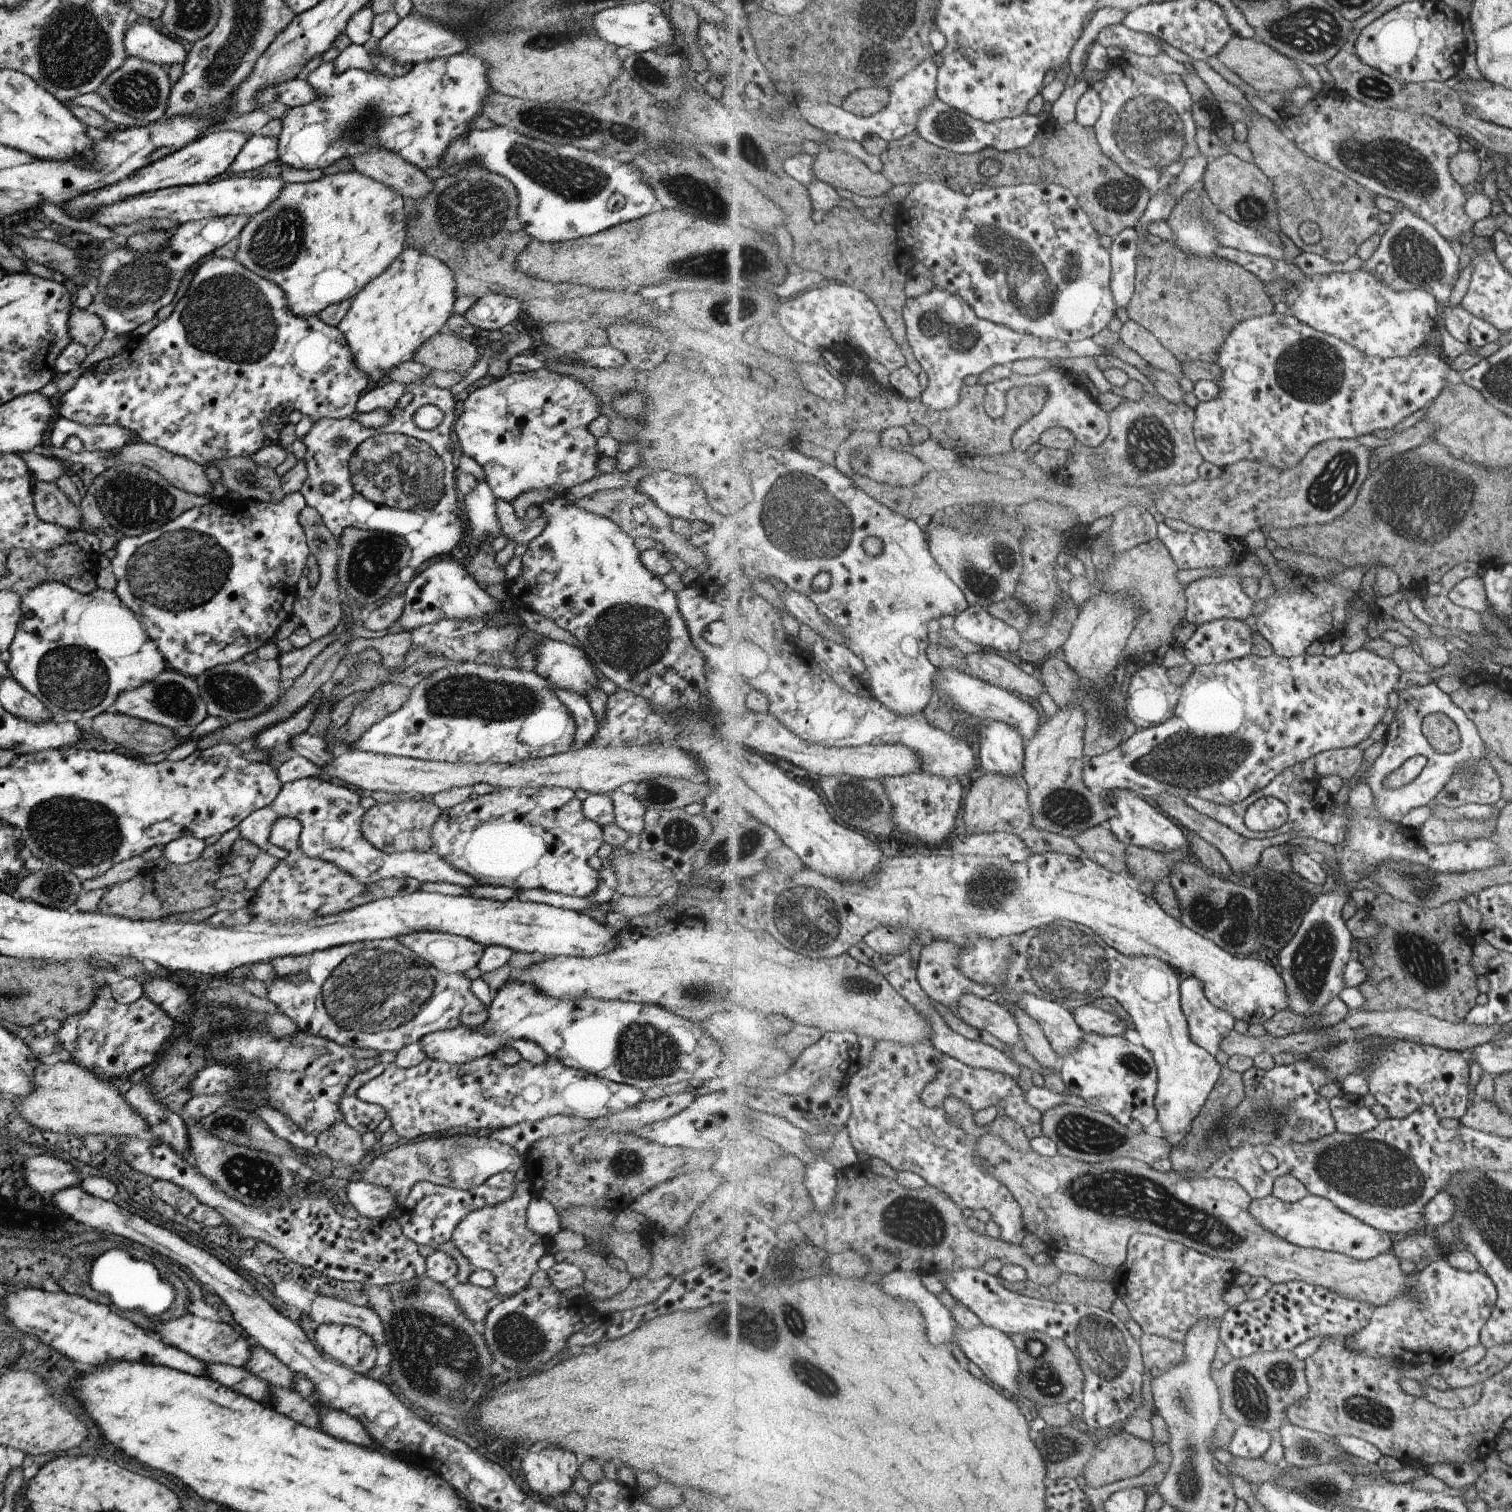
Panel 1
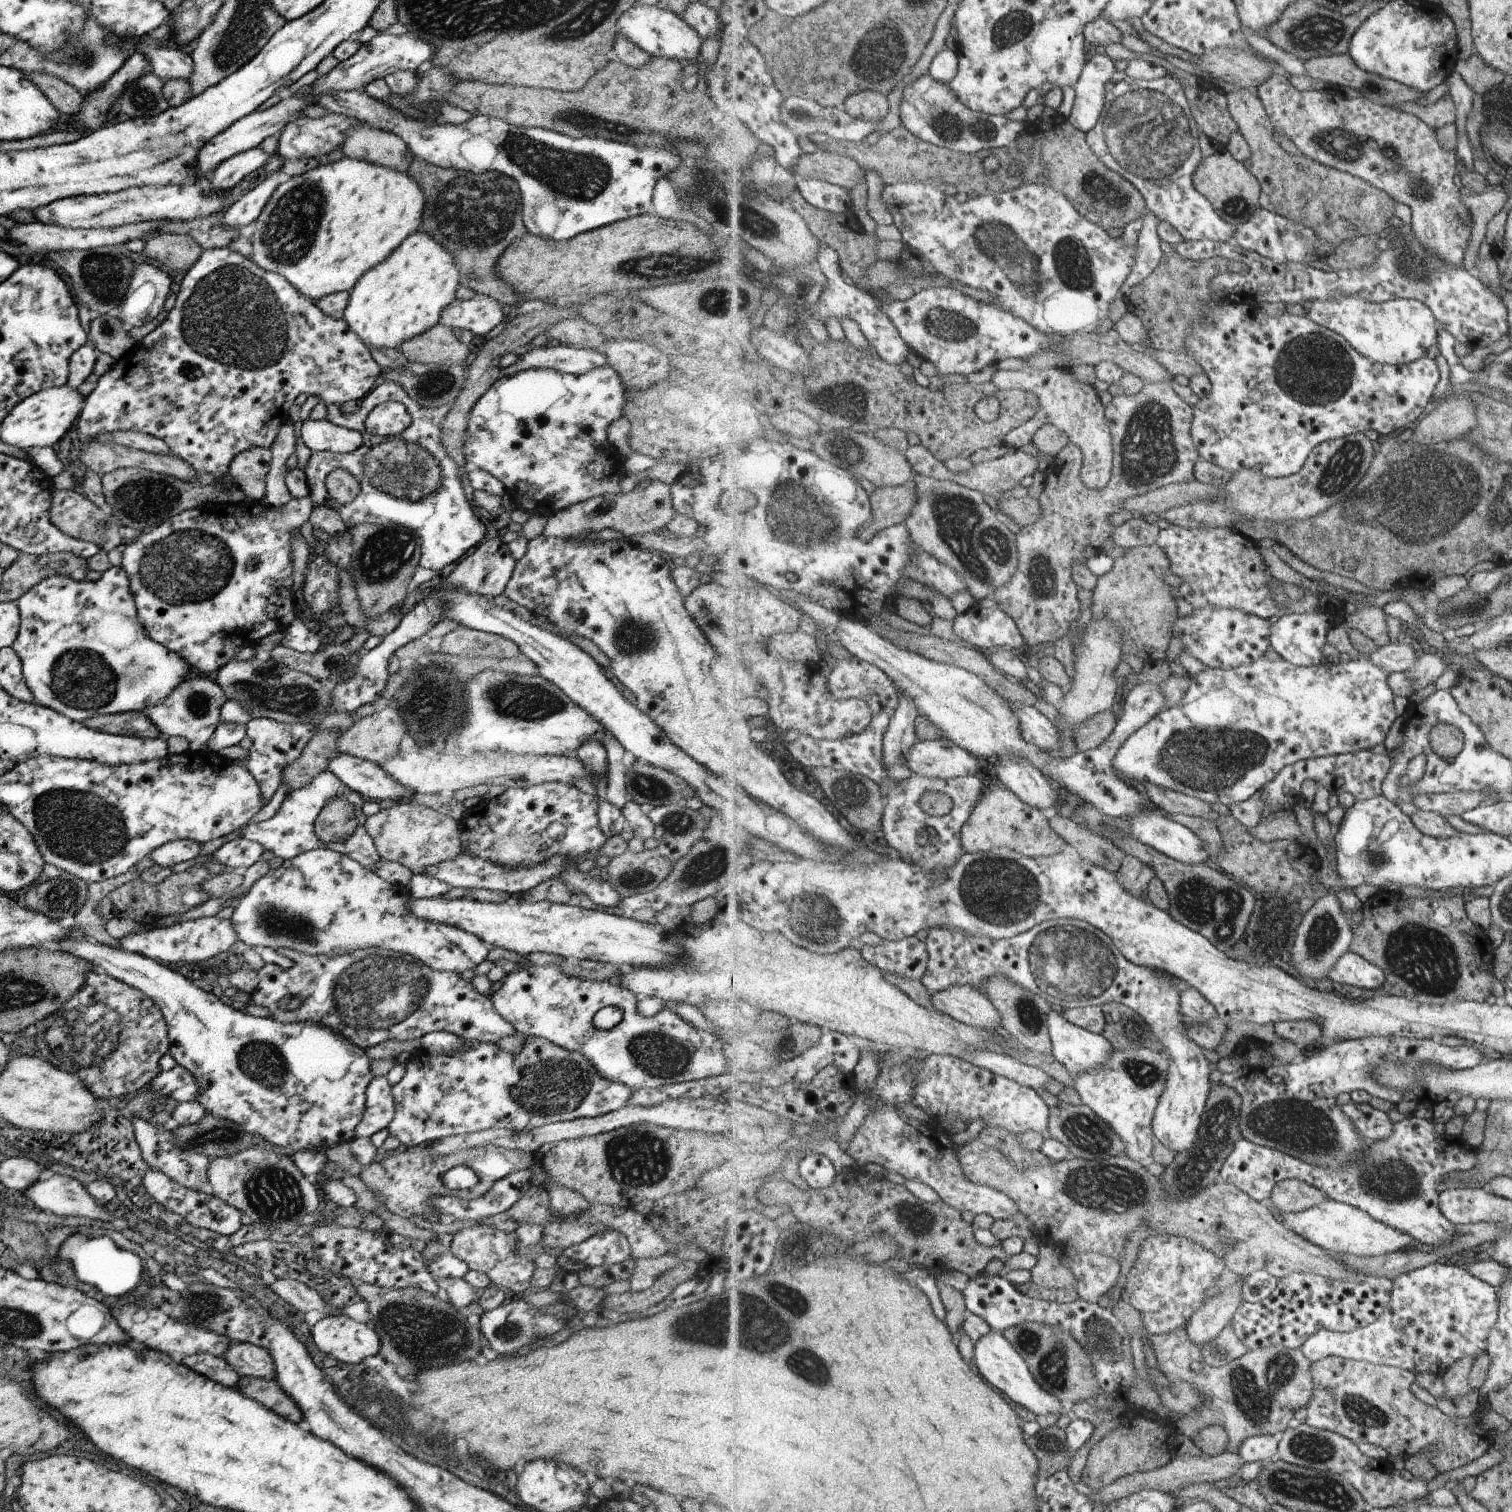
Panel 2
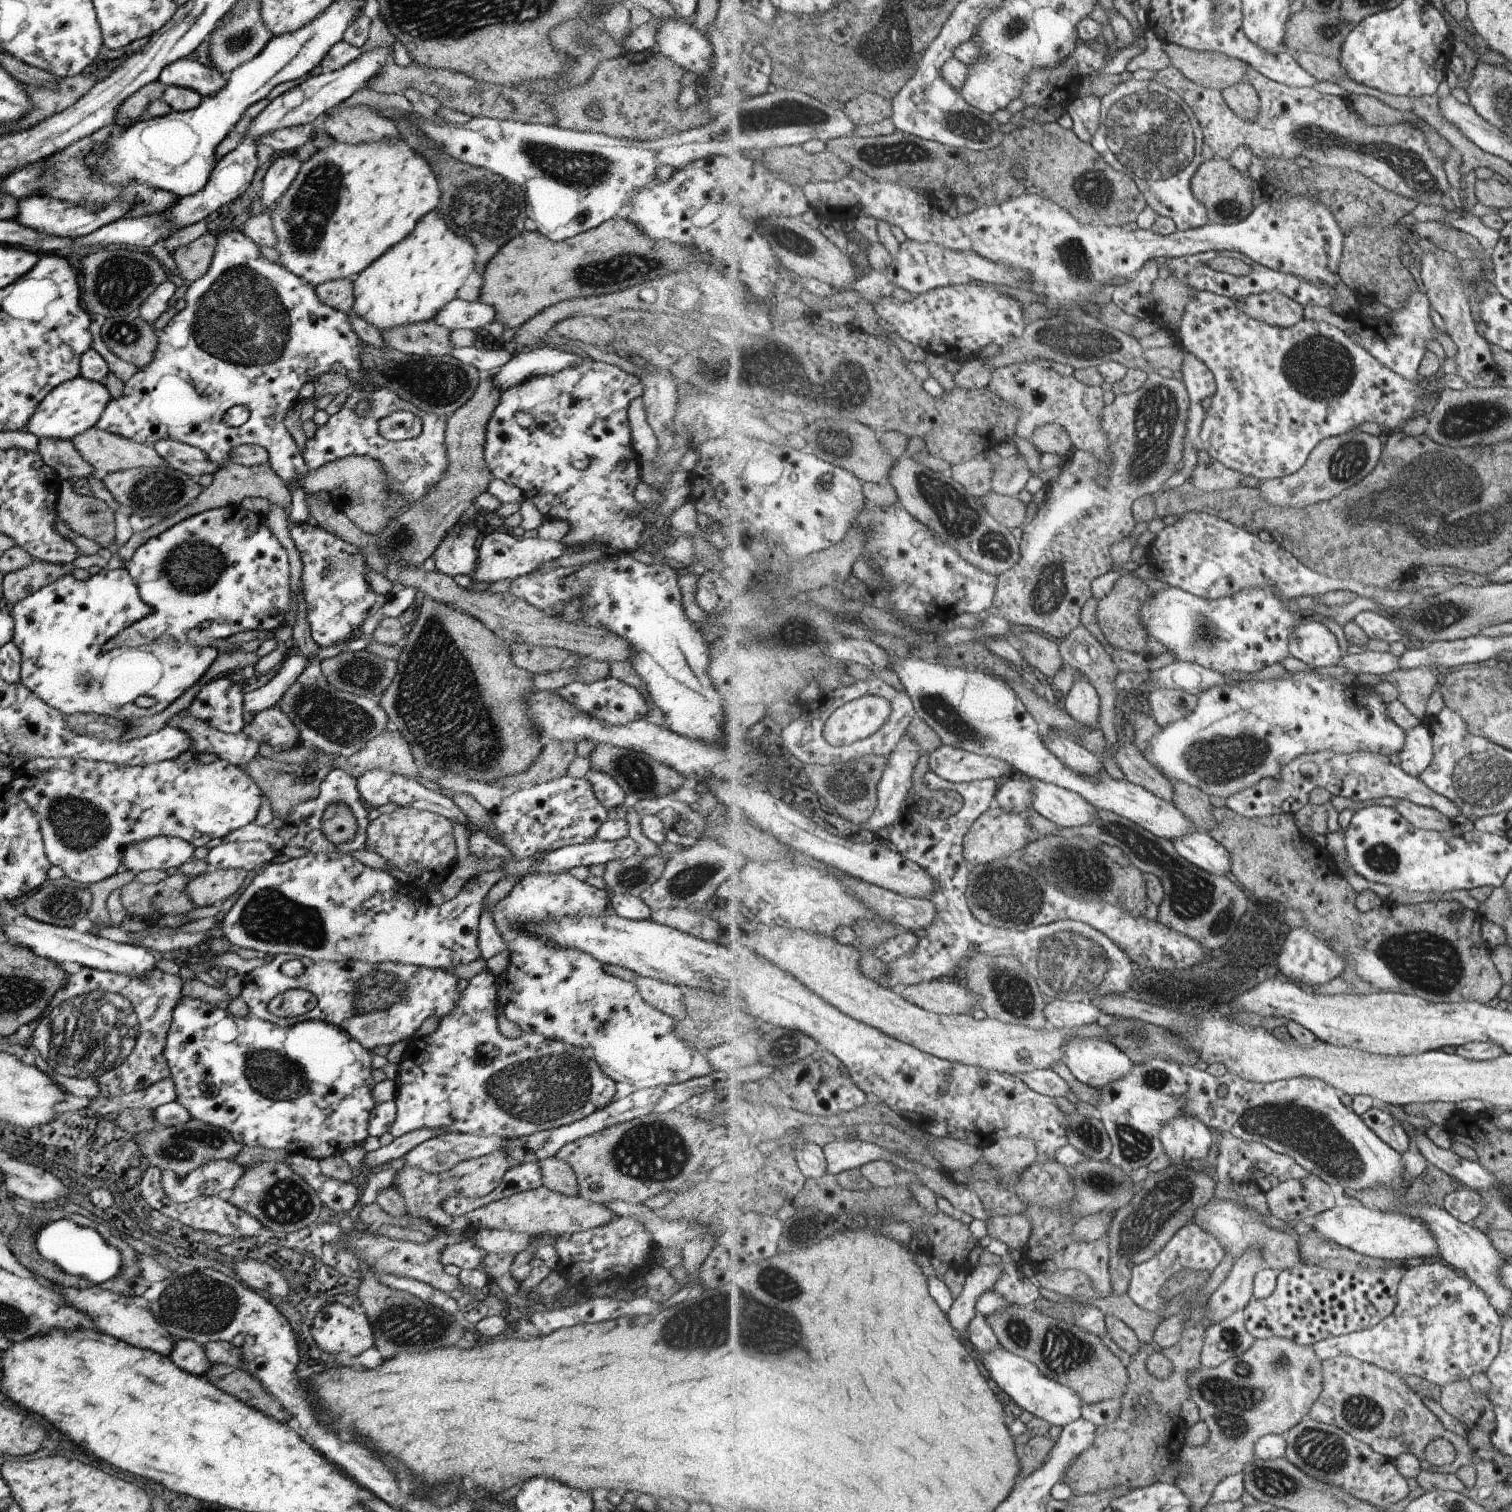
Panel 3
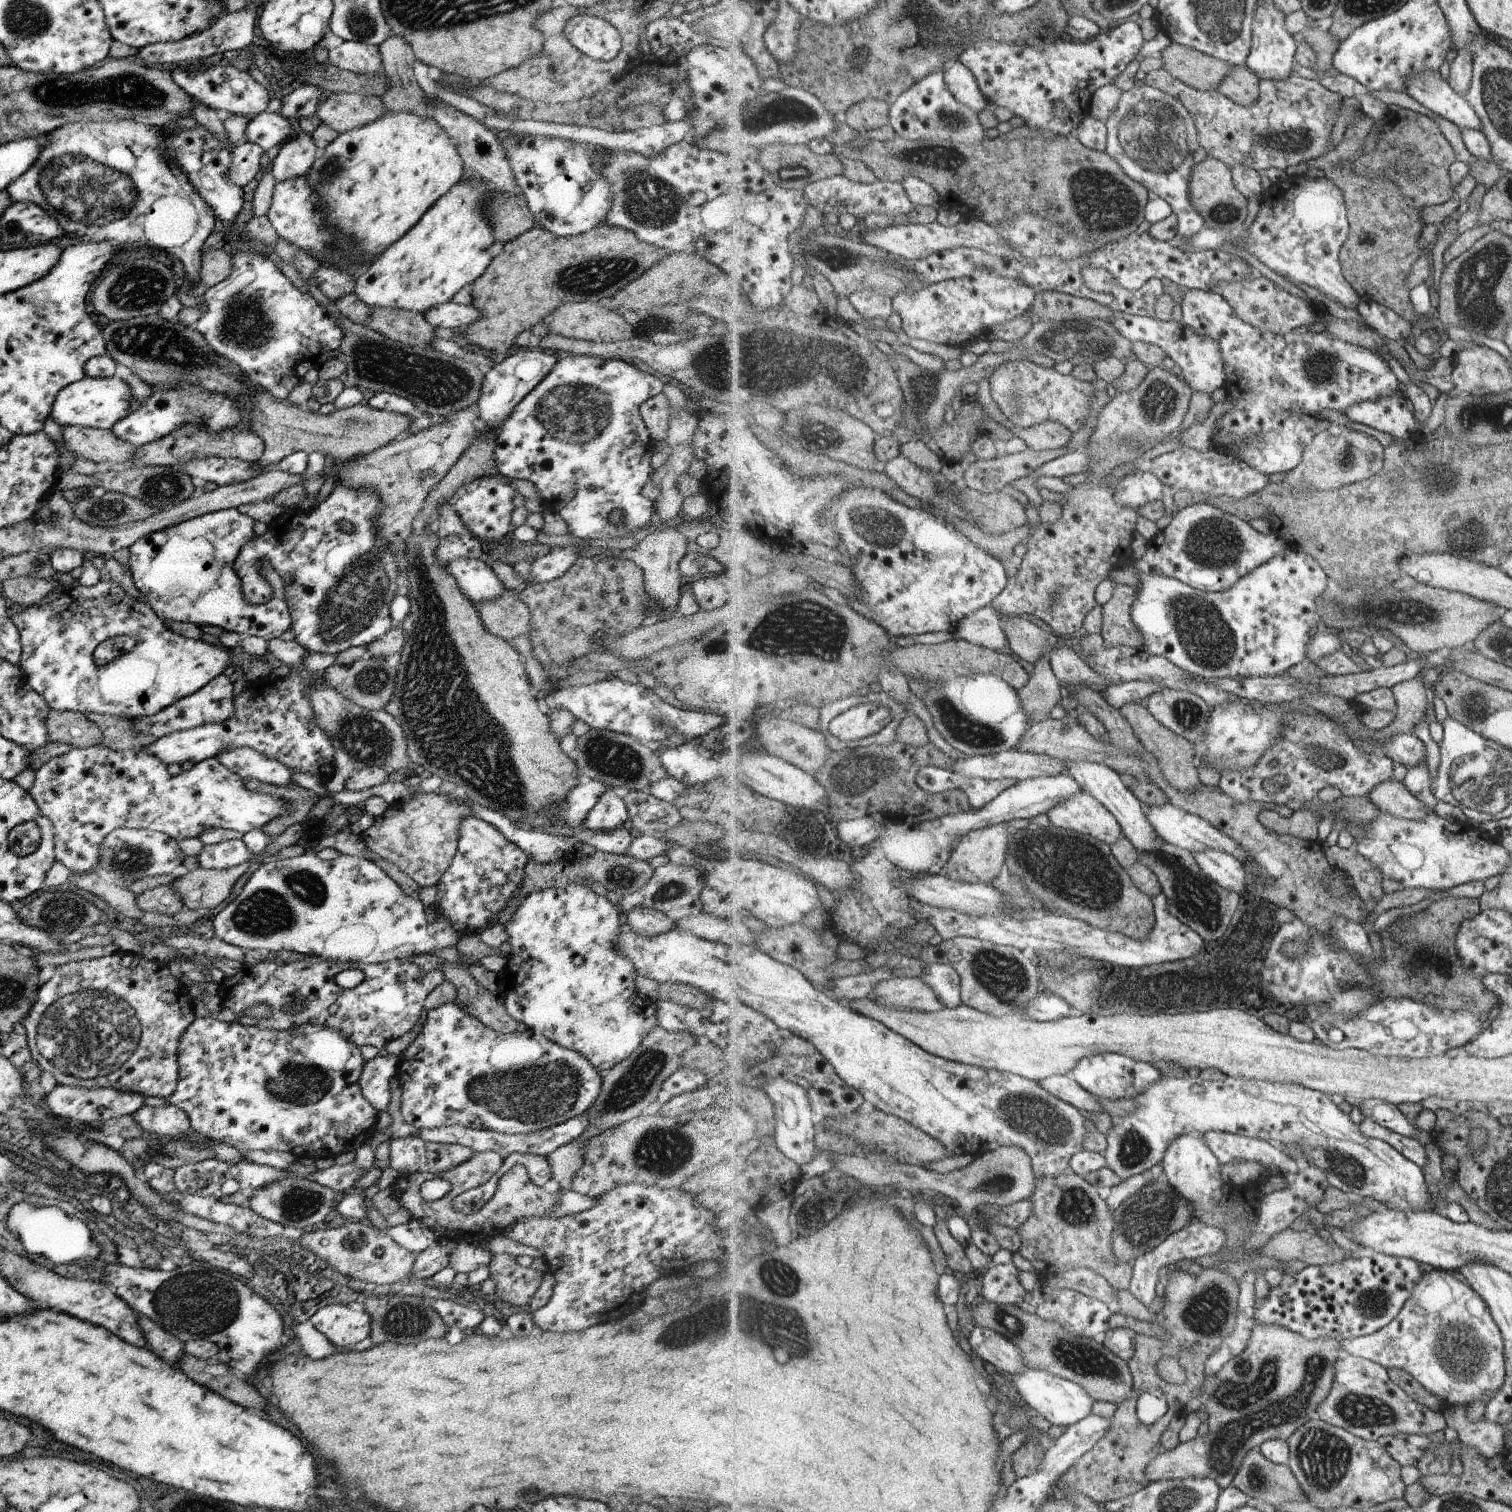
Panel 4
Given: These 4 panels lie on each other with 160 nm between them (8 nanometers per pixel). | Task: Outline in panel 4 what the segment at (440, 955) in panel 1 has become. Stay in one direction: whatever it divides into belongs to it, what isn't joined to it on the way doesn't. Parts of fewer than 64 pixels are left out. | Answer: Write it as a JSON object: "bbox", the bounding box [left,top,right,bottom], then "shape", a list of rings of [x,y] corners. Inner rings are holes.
{"bbox":[211,851,461,963],"shape":[[[306,851],[299,856],[267,862],[259,864],[249,879],[243,884],[239,895],[229,902],[219,913],[212,917],[211,925],[214,928],[214,934],[217,939],[222,939],[227,944],[239,946],[239,948],[247,950],[257,950],[260,952],[279,952],[279,950],[291,950],[305,956],[320,958],[321,961],[332,961],[337,963],[380,963],[388,960],[405,960],[416,954],[429,953],[435,948],[447,948],[447,946],[455,946],[456,942],[461,938],[461,934],[457,933],[454,928],[444,920],[444,918],[436,918],[433,923],[427,924],[425,920],[425,907],[421,901],[413,899],[404,894],[401,888],[383,871],[377,867],[372,861],[365,857],[356,857],[351,855],[339,855],[331,860],[321,860],[312,851]]]}

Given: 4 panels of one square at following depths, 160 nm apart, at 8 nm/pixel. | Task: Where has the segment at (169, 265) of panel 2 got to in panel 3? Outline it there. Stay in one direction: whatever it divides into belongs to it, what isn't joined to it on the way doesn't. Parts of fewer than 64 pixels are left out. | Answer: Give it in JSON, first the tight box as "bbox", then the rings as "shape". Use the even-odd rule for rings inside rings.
{"bbox":[169,234,216,284],"shape":[[[204,234],[193,242],[180,246],[173,253],[169,253],[181,272],[180,276],[185,284],[192,283],[207,272],[215,245],[216,237]]]}

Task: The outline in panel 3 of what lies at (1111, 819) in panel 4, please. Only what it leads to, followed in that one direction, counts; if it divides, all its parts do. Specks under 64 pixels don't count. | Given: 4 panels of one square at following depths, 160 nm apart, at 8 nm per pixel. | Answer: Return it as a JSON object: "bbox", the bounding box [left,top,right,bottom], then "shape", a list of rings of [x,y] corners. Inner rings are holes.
{"bbox":[1031,778,1097,827],"shape":[[[1031,778],[1033,782],[1033,811],[1060,827],[1084,826],[1097,822],[1097,808],[1081,794]]]}

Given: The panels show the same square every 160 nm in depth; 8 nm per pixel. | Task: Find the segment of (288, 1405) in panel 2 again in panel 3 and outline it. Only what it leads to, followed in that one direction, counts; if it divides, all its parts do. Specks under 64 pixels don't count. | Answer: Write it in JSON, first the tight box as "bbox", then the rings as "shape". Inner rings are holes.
{"bbox":[202,1364,289,1422],"shape":[[[212,1364],[202,1376],[209,1384],[213,1384],[225,1394],[231,1394],[239,1402],[243,1402],[245,1398],[249,1406],[253,1406],[255,1410],[261,1410],[263,1414],[275,1418],[277,1422],[285,1422],[289,1418],[289,1414],[281,1408],[281,1404],[271,1400],[269,1394],[265,1394],[267,1391],[260,1382],[243,1372],[241,1368],[227,1369],[224,1364]]]}

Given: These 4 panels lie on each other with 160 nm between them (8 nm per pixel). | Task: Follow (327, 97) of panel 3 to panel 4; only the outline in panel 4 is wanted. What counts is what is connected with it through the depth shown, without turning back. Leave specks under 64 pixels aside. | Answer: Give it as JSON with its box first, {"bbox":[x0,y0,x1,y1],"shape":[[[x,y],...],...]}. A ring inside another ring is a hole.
{"bbox":[278,85,323,123],"shape":[[[300,85],[299,88],[283,97],[278,114],[295,123],[298,118],[314,114],[317,103],[323,97],[323,90],[311,85]]]}

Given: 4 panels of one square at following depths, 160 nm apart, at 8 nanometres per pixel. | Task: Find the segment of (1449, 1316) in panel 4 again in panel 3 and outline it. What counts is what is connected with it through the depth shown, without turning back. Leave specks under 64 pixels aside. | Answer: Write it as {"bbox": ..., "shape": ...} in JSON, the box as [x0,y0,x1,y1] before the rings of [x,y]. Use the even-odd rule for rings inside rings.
{"bbox":[1313,1261,1502,1387],"shape":[[[1440,1261],[1408,1269],[1399,1284],[1397,1309],[1390,1318],[1362,1332],[1317,1342],[1313,1345],[1317,1348],[1317,1356],[1323,1361],[1333,1359],[1333,1356],[1355,1357],[1403,1377],[1416,1375],[1425,1378],[1441,1387],[1455,1380],[1471,1379],[1477,1372],[1486,1374],[1501,1352],[1502,1316],[1489,1302],[1489,1294],[1485,1290],[1481,1290],[1465,1272],[1447,1265]]]}

